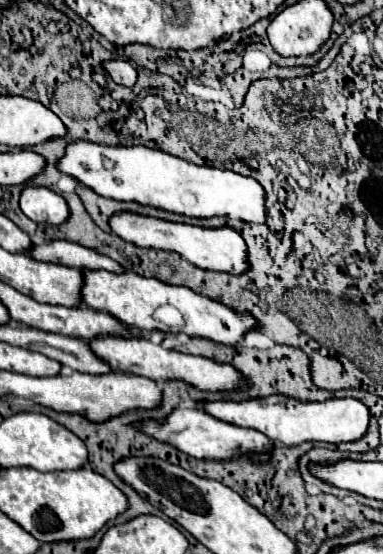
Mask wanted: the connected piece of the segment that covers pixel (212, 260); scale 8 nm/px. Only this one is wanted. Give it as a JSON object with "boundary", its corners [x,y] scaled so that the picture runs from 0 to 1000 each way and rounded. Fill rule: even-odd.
{"boundary":[[[311,383],[290,390],[285,397],[290,415],[321,430],[326,437],[342,437],[363,448],[405,448],[405,451],[446,451],[473,458],[488,473],[499,473],[514,484],[530,487],[556,487],[556,491],[593,491],[593,495],[640,495],[655,480],[645,473],[645,440],[629,430],[624,419],[608,412],[520,412],[520,408],[493,408],[493,404],[457,404],[394,390],[363,390],[342,383]]]}

